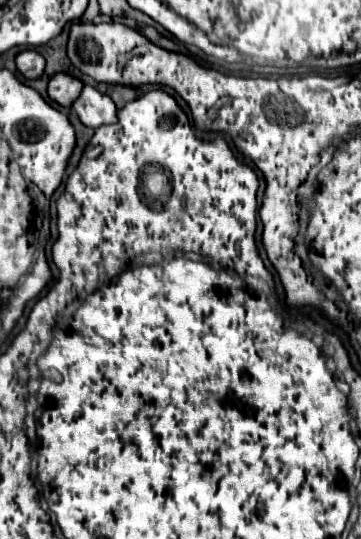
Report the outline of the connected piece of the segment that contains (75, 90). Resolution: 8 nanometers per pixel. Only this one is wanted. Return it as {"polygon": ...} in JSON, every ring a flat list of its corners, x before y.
{"polygon":[[56,74,56,76,52,76,52,80,48,84,48,94,60,106,68,108,80,96,82,88,84,88,84,84,78,78,74,78,70,74]]}

